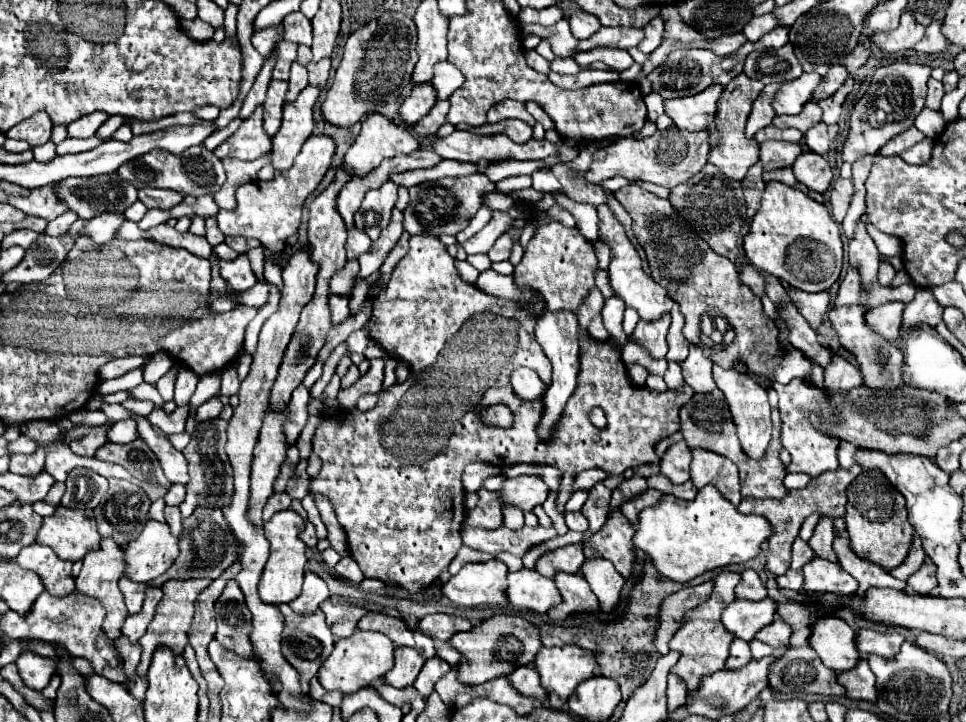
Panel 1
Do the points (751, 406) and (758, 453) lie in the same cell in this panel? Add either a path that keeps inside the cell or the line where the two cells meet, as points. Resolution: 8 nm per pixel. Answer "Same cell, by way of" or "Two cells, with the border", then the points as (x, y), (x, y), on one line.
Same cell, by way of (754, 430)

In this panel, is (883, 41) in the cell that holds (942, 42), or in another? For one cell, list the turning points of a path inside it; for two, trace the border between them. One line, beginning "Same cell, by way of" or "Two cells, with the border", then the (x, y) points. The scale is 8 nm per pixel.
Two cells, with the border (913, 51), (913, 48), (917, 46), (917, 44), (923, 39), (923, 36), (925, 35), (925, 26)

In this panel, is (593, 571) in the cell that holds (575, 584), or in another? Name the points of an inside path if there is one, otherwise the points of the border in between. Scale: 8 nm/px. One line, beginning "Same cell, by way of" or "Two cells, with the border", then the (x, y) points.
Two cells, with the border (579, 572), (588, 582), (592, 593), (598, 598), (600, 613)

